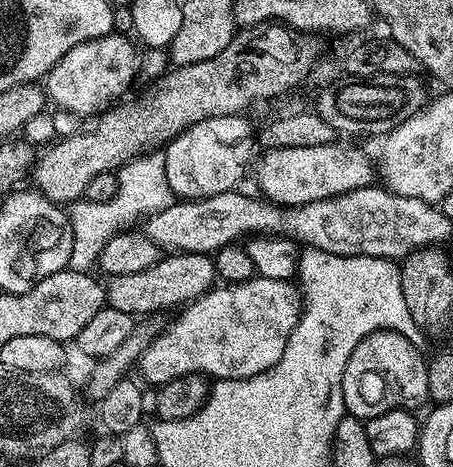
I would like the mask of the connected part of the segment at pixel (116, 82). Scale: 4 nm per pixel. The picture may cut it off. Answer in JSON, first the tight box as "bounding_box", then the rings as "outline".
{"bounding_box":[44,32,138,116],"outline":[[[111,32],[96,40],[76,44],[72,52],[64,52],[64,56],[50,69],[50,73],[44,79],[44,89],[49,101],[59,109],[76,112],[83,116],[97,116],[103,110],[110,109],[125,95],[122,93],[133,84],[134,77],[138,74],[138,50],[134,44],[136,45],[136,42],[133,37]]]}

